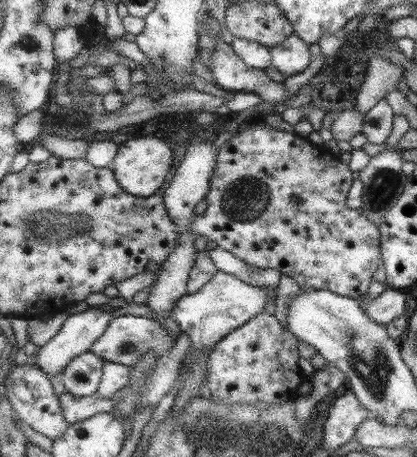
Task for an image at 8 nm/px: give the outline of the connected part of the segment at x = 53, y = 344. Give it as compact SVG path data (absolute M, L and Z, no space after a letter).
M100 305L99 307L92 307L84 313L72 314L70 319L67 319L65 326L60 333L47 343L46 346L40 349L37 365L42 368L49 377L58 377L67 371L71 363L84 353L90 353L95 347L95 343L107 332L111 321L114 319L114 311L118 308L113 308L108 305Z

